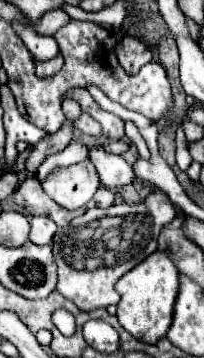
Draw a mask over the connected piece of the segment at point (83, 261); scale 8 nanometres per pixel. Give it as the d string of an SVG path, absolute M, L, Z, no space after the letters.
M156 190L148 196L146 202L140 204L114 204L106 210L92 208L84 216L78 216L70 222L70 226L62 228L54 236L54 258L58 264L58 292L74 302L80 310L90 312L96 308L106 308L110 304L120 302L120 294L114 290L114 284L128 270L138 266L144 258L148 258L158 248L158 234L164 224L174 220L176 210L168 196L162 190Z

